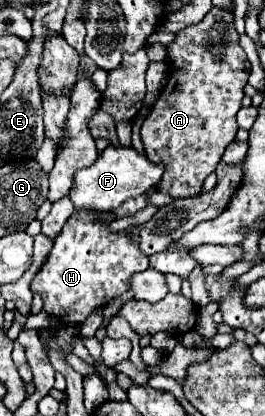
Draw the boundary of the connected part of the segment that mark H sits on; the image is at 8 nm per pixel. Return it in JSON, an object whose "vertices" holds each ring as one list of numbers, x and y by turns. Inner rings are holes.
{"vertices":[[75,211,65,227,61,229,59,237,55,239,55,245,41,267,41,271,31,281,31,291,39,293,45,301,43,311,57,319,59,323,69,325,81,325,97,307,107,305,111,299,123,295,129,289,129,279,133,273,143,271,149,267,149,259,129,241,125,233,111,233,107,225,97,223,97,211]]}

